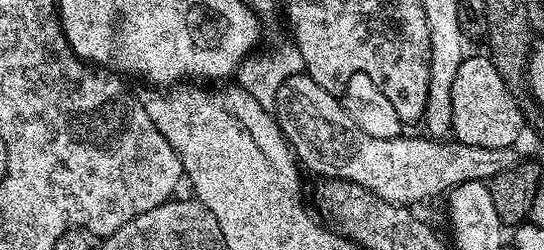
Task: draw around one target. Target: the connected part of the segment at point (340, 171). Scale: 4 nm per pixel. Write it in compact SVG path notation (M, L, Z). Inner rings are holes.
M304 72L290 76L278 88L274 117L305 171L313 170L321 179L337 178L362 184L374 196L382 196L382 200L396 206L424 202L463 182L487 183L518 160L517 151L512 148L474 148L455 140L441 144L427 136L366 136L346 112L343 101L326 92L326 88L318 88Z

